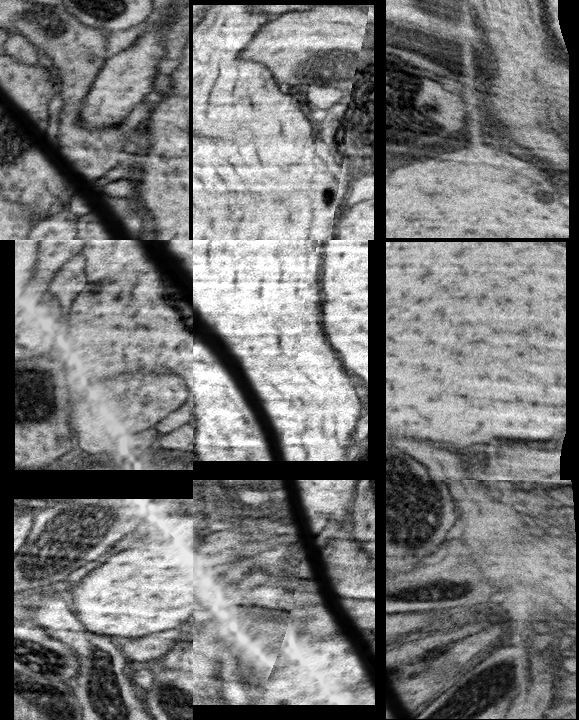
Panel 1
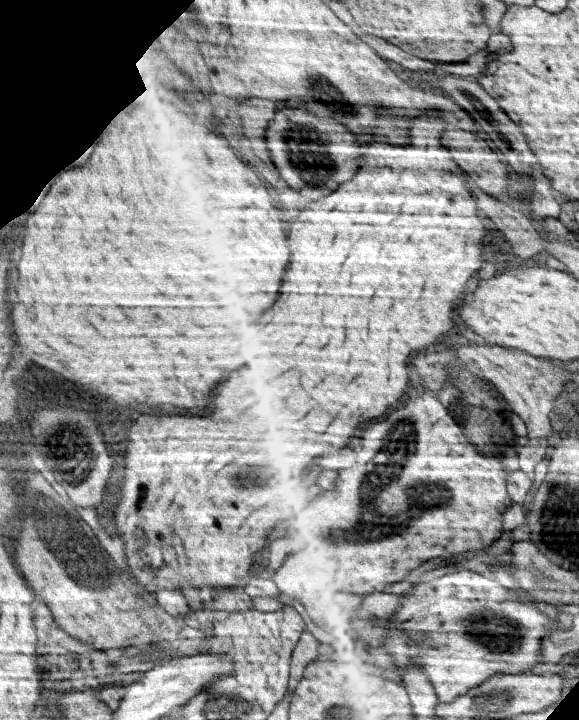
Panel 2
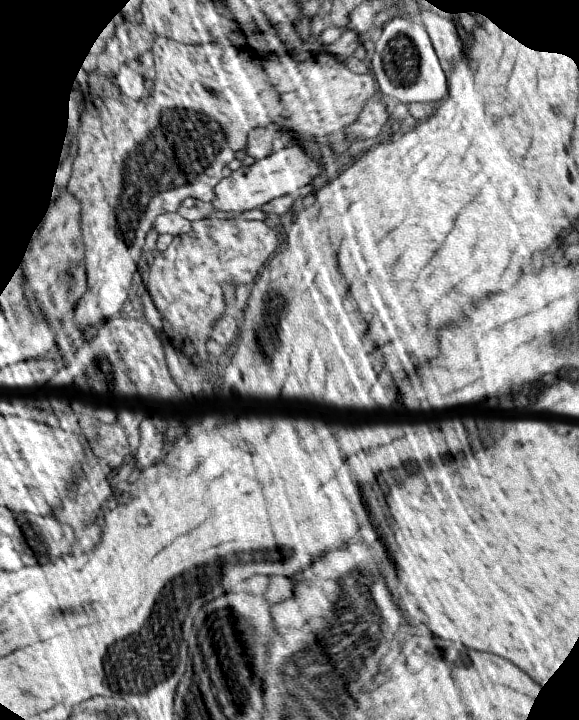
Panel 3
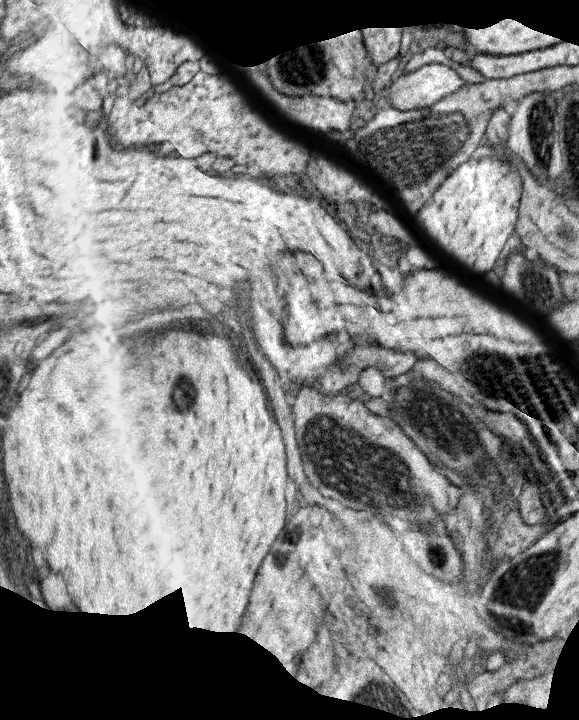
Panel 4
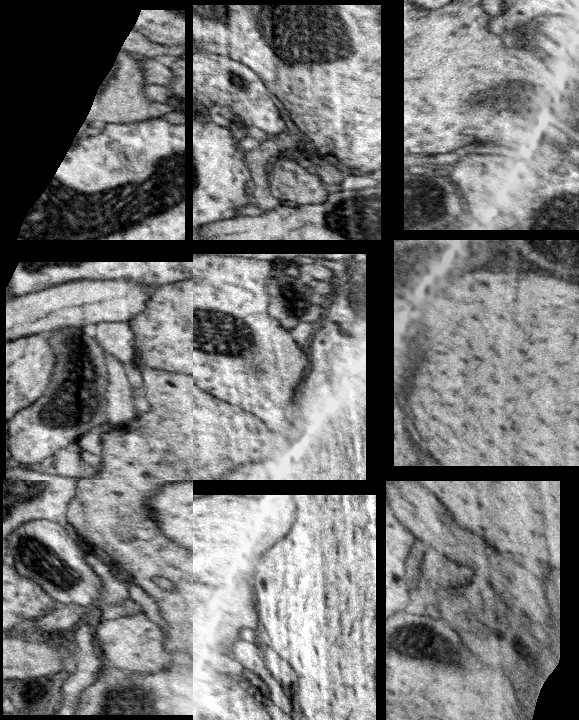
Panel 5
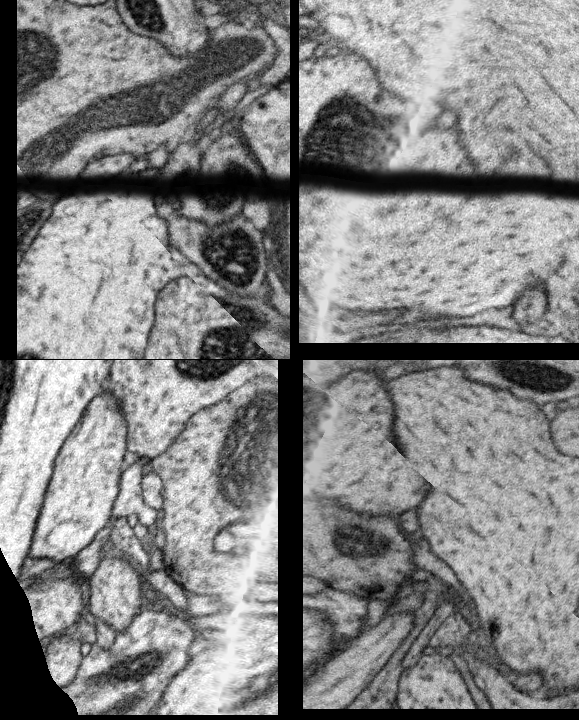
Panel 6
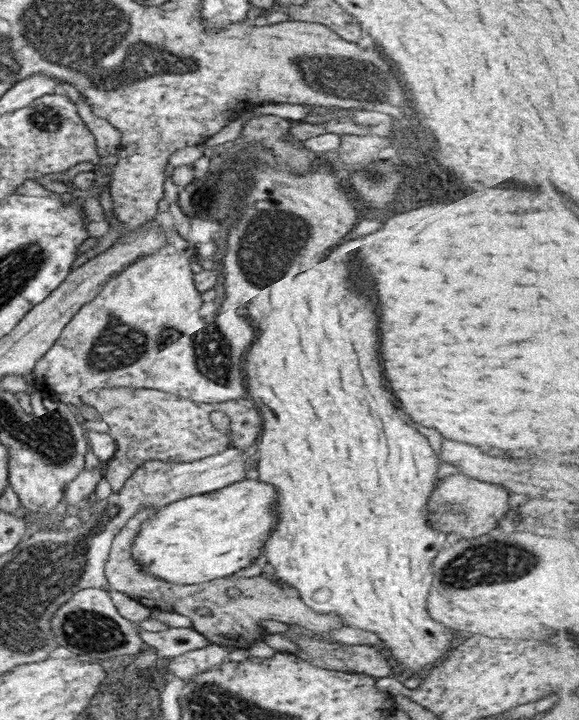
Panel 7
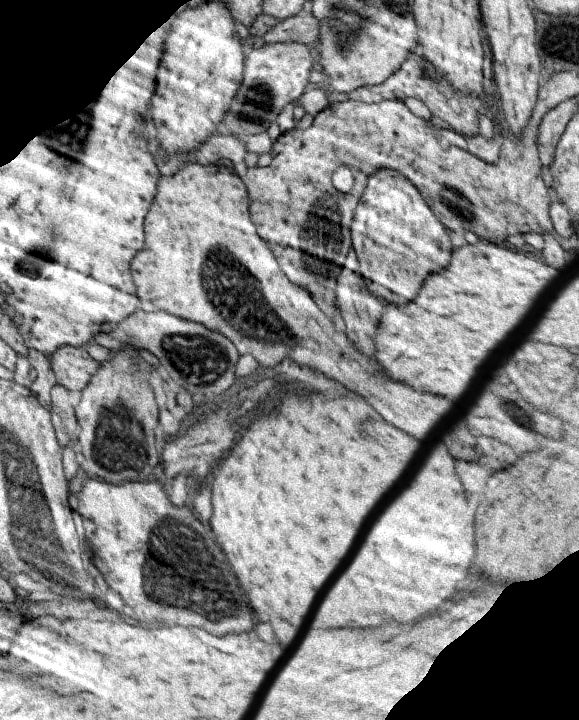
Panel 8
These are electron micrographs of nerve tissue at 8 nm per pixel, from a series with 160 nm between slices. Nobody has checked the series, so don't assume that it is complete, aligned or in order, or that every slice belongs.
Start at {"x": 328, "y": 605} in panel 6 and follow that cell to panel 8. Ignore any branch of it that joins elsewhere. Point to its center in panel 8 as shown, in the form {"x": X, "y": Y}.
{"x": 417, "y": 77}

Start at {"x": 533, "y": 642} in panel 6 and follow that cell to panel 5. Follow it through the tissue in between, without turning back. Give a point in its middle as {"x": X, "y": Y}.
{"x": 344, "y": 570}

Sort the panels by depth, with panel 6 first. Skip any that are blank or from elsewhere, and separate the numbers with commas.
6, 8, 5, 7, 2, 1, 4, 3

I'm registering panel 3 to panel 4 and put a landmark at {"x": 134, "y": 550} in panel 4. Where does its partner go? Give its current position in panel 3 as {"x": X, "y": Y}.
{"x": 564, "y": 563}

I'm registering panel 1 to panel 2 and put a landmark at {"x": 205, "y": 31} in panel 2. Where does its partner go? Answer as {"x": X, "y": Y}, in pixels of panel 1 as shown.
{"x": 557, "y": 513}

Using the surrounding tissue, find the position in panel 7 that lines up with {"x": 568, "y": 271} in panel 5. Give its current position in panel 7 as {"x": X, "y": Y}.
{"x": 402, "y": 210}

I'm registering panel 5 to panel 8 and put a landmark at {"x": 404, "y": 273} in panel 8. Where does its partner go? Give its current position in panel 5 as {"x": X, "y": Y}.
{"x": 285, "y": 514}

